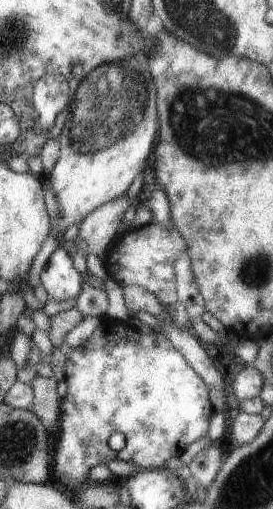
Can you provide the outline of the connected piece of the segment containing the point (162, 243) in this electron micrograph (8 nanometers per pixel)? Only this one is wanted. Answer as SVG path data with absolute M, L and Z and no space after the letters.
M171 216L167 228L149 223L117 235L117 238L112 239L112 244L107 249L102 263L108 277L121 289L141 286L156 295L168 313L172 313L178 302L175 264L179 256L185 254L186 247L187 242L172 223Z

